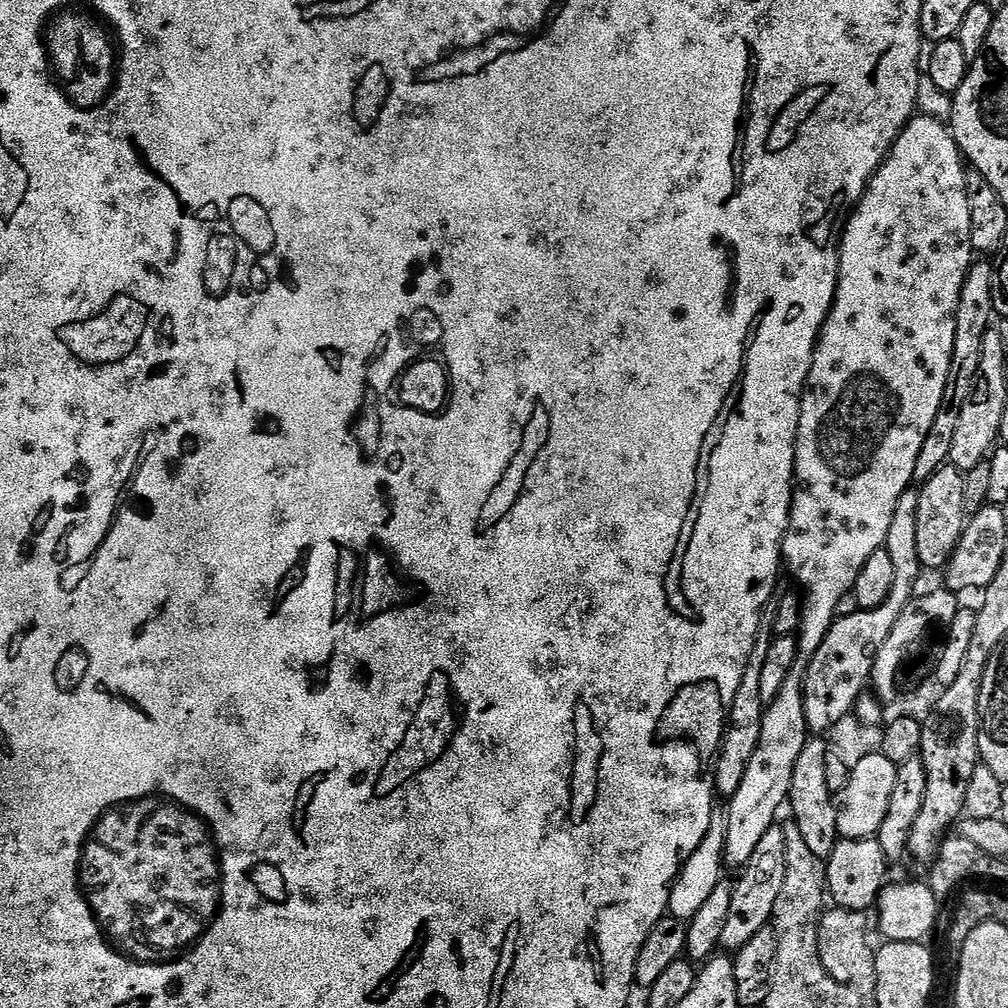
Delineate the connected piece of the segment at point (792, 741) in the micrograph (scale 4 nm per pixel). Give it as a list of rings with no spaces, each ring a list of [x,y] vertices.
[[[799,679],[789,684],[781,683],[775,693],[776,701],[763,709],[760,717],[760,732],[757,734],[757,745],[745,768],[745,774],[735,794],[727,801],[728,832],[723,833],[723,863],[747,864],[753,850],[769,833],[776,811],[786,800],[787,789],[791,780],[793,766],[797,756],[810,739],[810,729],[804,722],[804,698]]]

